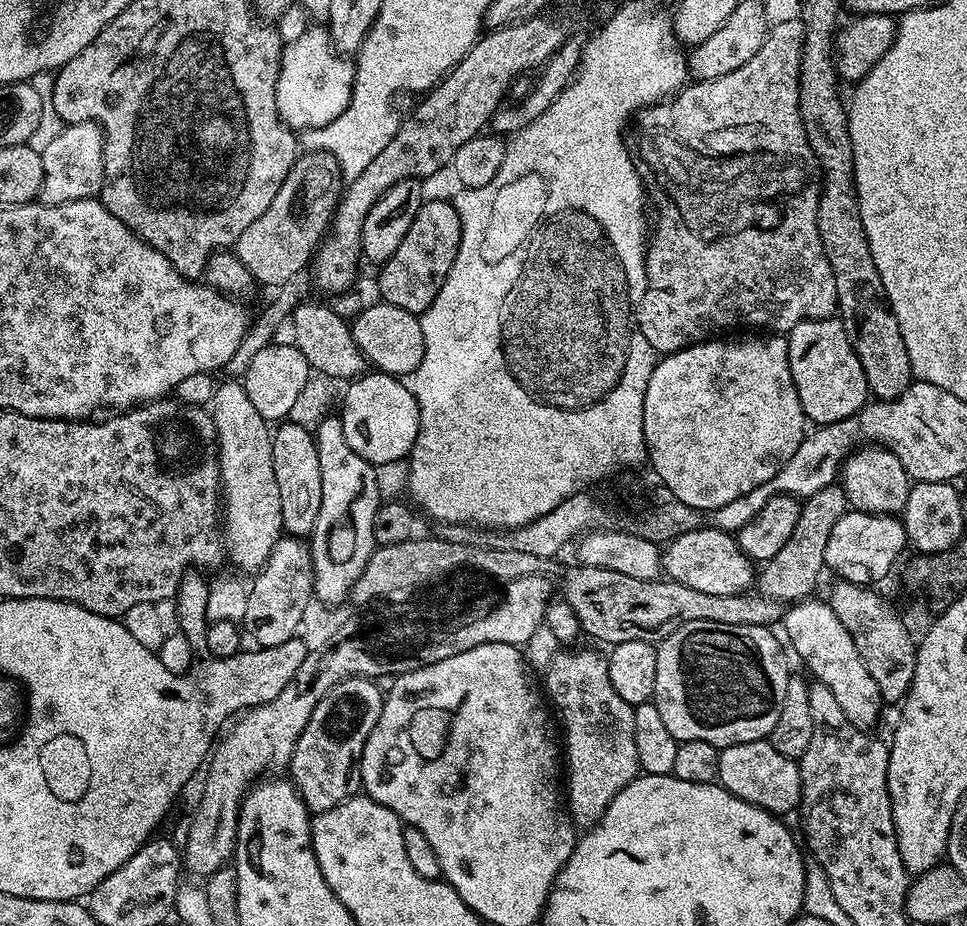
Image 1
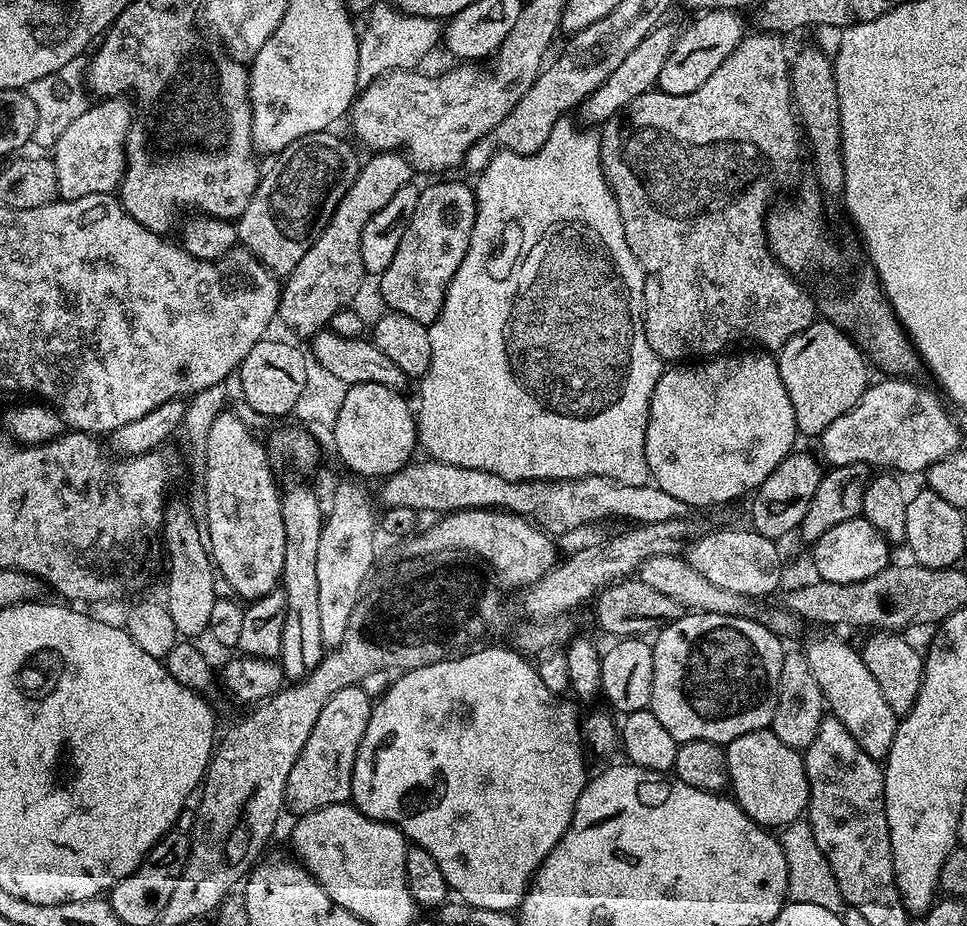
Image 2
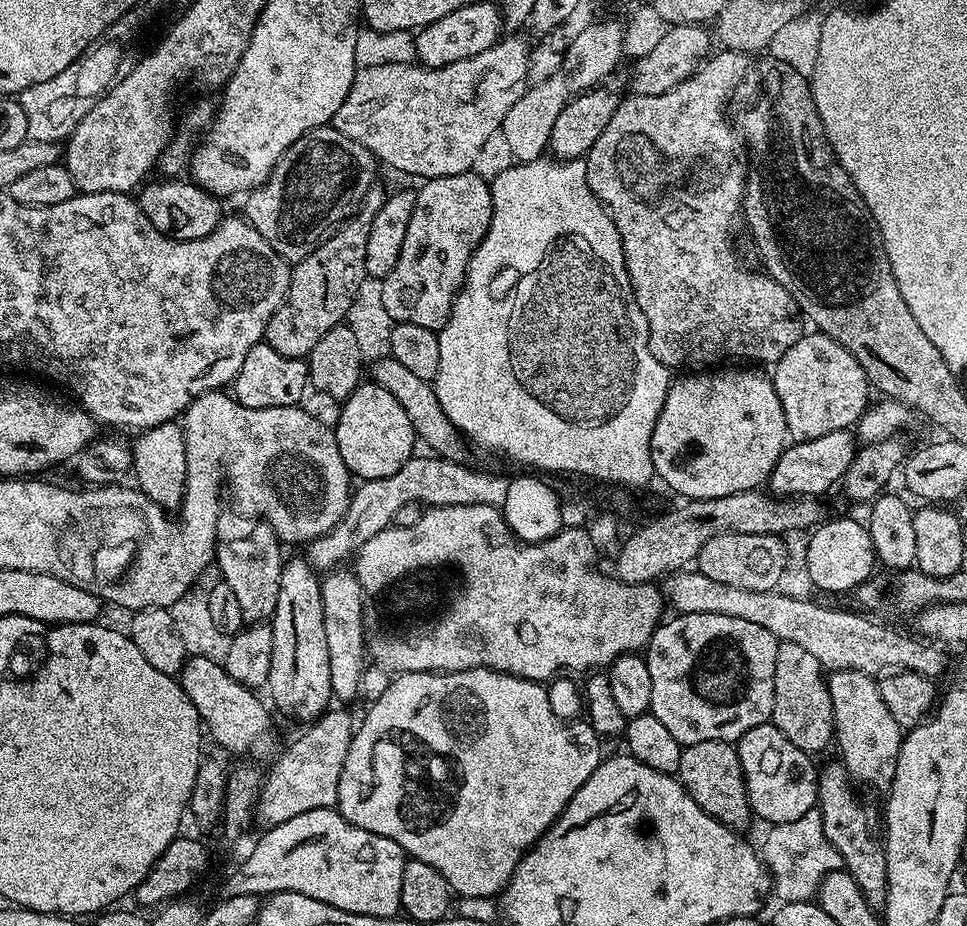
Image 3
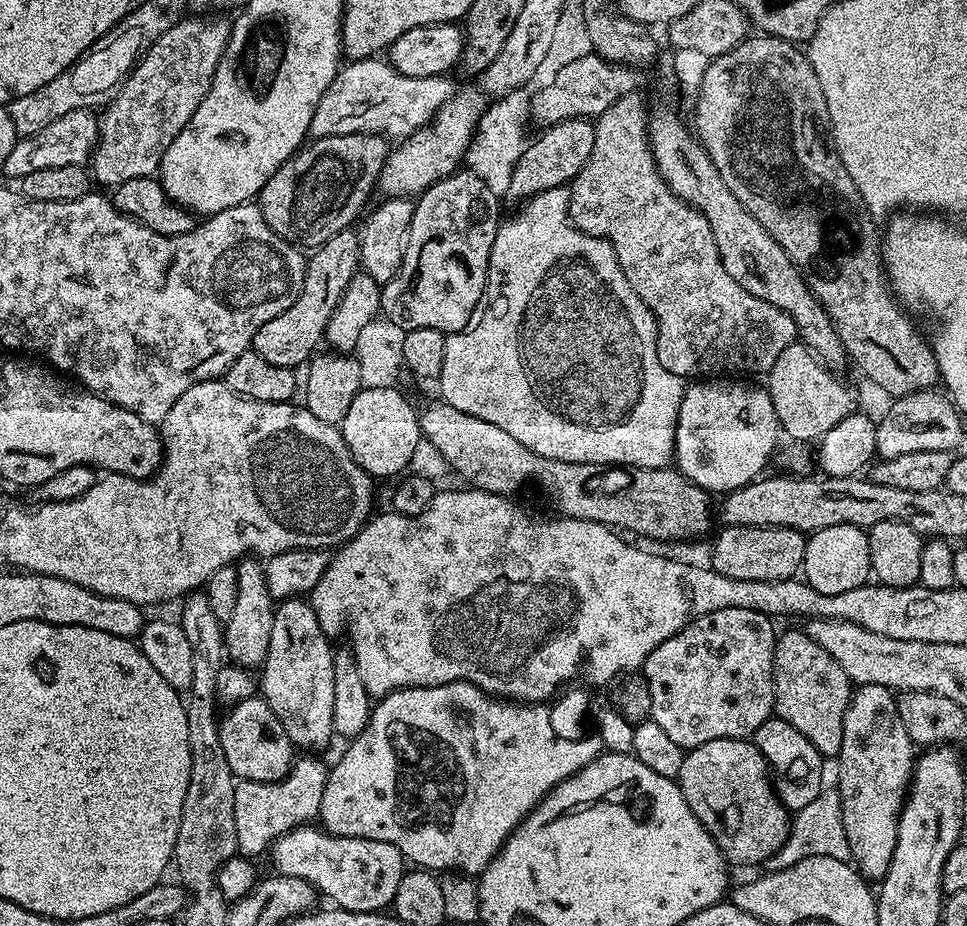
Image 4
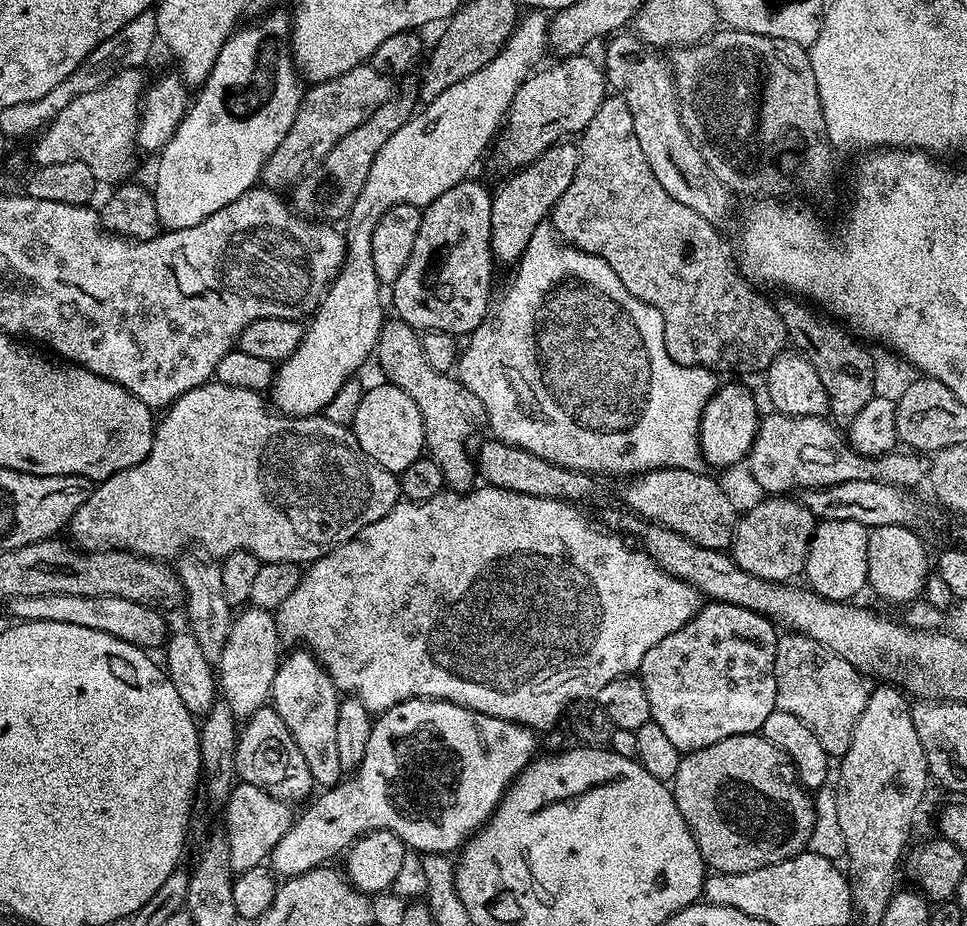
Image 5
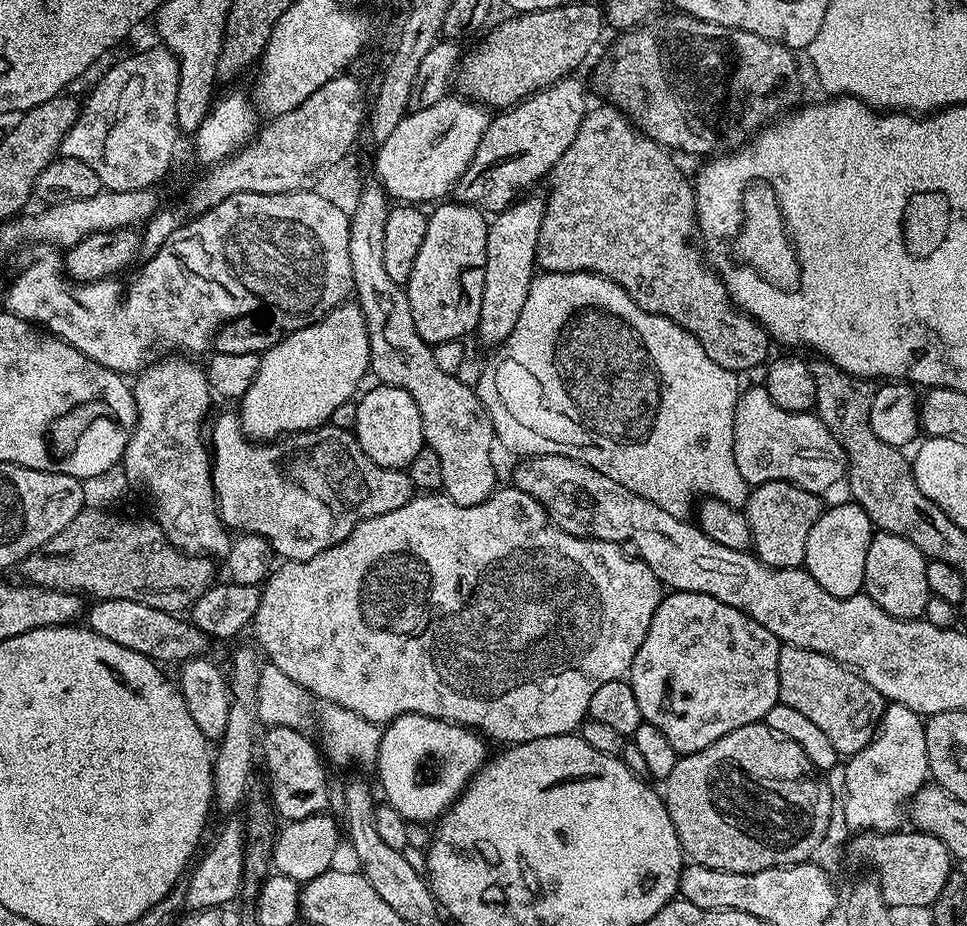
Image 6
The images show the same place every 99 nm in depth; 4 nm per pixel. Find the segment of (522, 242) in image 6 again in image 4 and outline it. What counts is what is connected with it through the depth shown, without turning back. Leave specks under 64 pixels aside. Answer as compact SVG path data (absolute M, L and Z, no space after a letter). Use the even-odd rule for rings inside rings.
M572 119L560 121L552 127L545 127L536 141L525 147L524 153L517 160L513 173L510 174L510 186L507 199L523 202L551 188L571 185L575 176L586 166L594 150L595 123L591 119Z

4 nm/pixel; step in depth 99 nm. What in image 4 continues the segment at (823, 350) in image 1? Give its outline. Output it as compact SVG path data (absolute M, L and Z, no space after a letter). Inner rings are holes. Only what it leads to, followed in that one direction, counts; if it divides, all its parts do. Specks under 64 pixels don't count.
M799 342L786 346L786 350L782 350L782 354L778 354L778 362L774 362L774 366L766 373L766 380L768 380L766 387L774 402L776 420L785 437L788 436L796 442L819 441L820 437L826 435L830 430L834 430L834 426L838 426L838 422L842 422L842 418L857 411L858 404L856 404L855 394L836 376L839 375L835 371L825 368L812 351Z

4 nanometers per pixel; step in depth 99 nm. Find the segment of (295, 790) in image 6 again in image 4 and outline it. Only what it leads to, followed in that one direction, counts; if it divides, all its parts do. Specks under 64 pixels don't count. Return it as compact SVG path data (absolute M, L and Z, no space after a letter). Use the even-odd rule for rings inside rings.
M254 695L248 700L240 701L231 705L228 712L219 717L220 737L222 738L222 750L226 753L226 762L230 762L230 770L237 781L253 780L254 782L274 782L281 780L286 775L294 763L294 747L290 738L287 737L286 730L283 729L282 722L275 716L273 710L267 702L259 695Z

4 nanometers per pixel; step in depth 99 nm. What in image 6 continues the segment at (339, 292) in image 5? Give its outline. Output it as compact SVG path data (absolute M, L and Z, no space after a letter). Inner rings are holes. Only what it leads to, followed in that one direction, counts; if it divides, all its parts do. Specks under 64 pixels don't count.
M449 94L426 109L409 111L398 122L398 130L379 141L375 179L393 201L443 201L470 166L490 121L490 112L487 107L455 95ZM345 302L321 318L317 324L288 332L276 345L260 357L258 374L238 404L240 426L253 442L275 442L297 432L308 432L329 423L334 410L357 395L360 379L370 372L368 327L359 303Z

